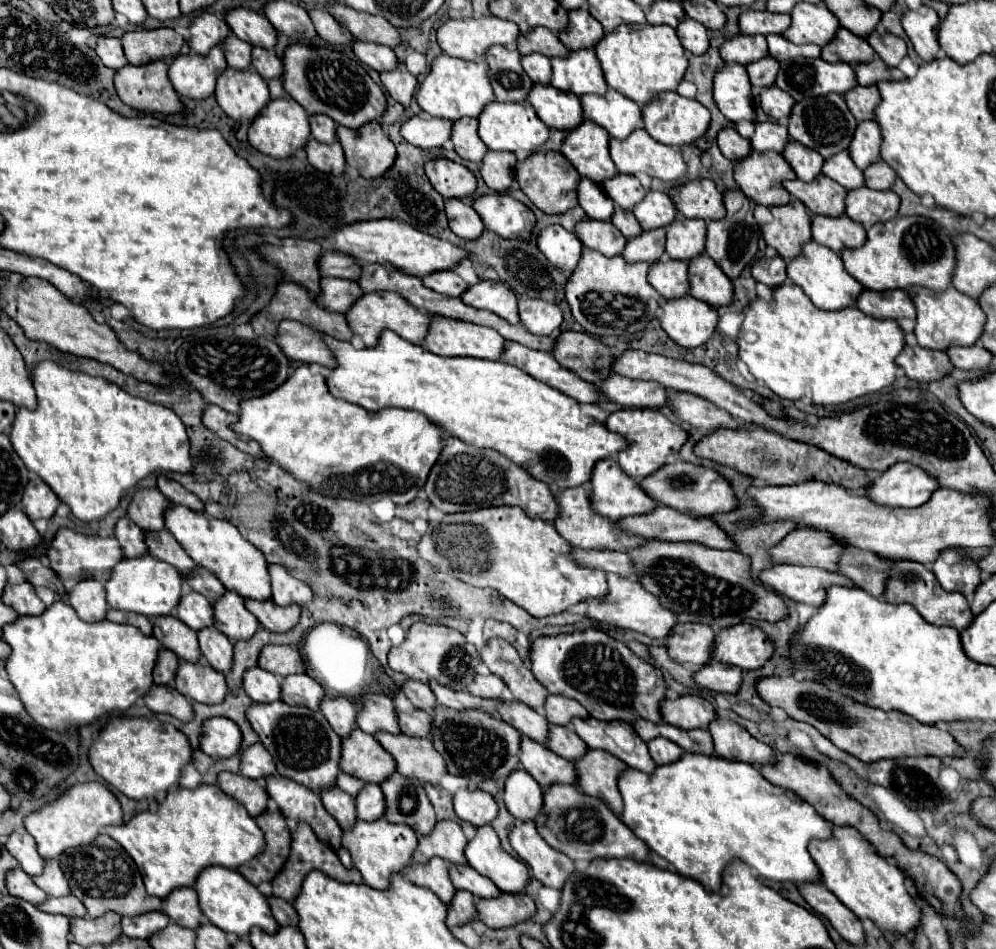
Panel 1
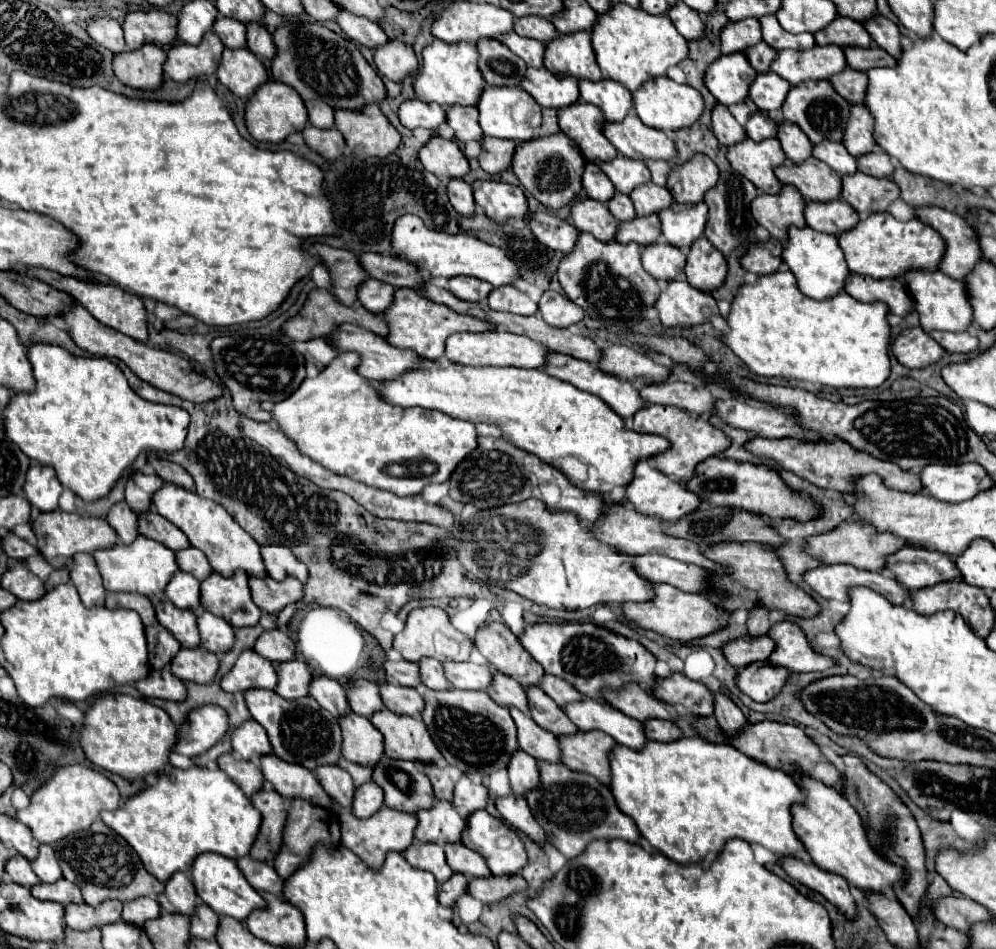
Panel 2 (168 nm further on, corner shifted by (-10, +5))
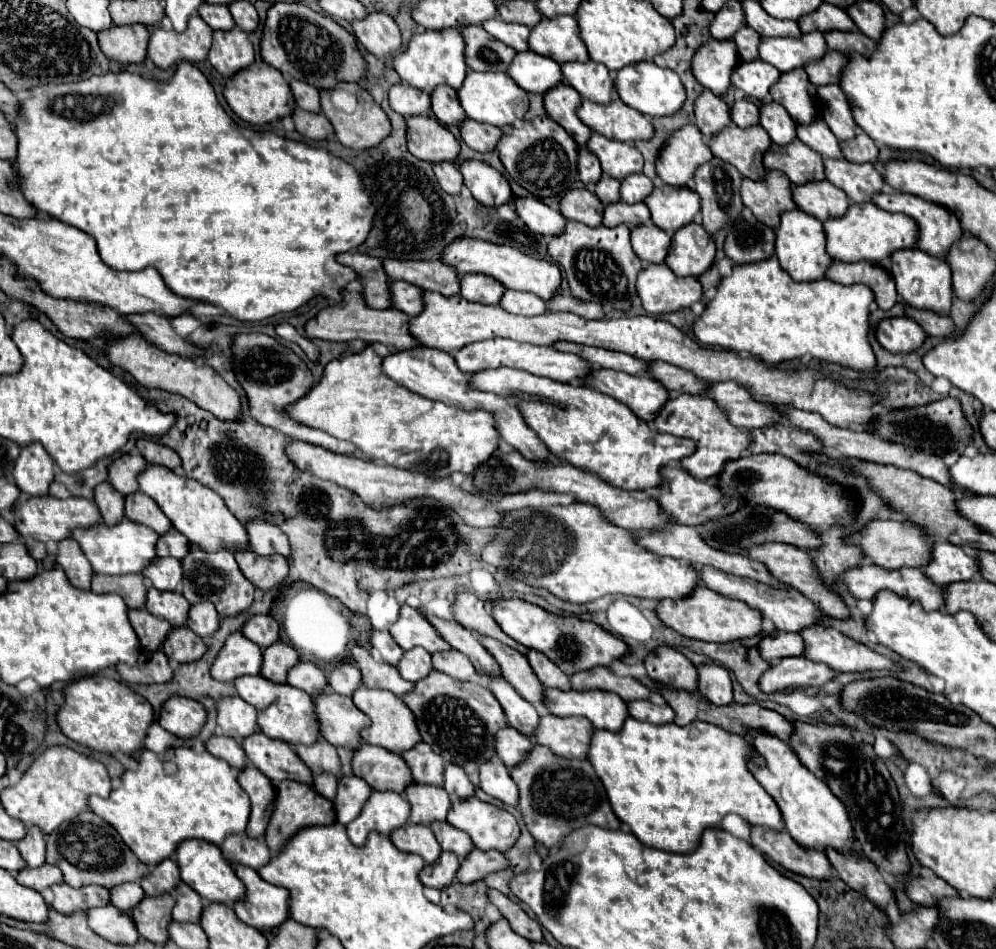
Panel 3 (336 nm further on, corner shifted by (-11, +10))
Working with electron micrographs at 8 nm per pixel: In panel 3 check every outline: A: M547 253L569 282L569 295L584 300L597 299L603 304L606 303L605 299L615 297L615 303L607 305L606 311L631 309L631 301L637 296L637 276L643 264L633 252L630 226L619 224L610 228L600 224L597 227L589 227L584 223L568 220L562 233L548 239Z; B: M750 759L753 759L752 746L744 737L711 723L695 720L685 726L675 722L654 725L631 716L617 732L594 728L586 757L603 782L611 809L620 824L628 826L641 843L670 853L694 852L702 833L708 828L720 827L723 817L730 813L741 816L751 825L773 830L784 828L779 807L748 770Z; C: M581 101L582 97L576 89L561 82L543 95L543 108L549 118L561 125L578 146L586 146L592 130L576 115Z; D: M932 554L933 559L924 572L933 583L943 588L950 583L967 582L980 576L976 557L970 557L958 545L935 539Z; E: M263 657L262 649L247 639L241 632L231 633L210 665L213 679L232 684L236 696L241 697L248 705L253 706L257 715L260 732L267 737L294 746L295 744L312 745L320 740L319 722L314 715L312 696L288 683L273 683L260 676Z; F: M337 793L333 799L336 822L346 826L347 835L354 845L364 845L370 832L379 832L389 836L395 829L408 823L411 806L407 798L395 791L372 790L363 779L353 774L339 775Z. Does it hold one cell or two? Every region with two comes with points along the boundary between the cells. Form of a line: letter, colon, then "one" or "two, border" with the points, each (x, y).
A: one
B: one
C: one
D: one
E: two, border (259, 675), (242, 674), (232, 683)
F: two, border (372, 790), (362, 804), (360, 811), (345, 825)

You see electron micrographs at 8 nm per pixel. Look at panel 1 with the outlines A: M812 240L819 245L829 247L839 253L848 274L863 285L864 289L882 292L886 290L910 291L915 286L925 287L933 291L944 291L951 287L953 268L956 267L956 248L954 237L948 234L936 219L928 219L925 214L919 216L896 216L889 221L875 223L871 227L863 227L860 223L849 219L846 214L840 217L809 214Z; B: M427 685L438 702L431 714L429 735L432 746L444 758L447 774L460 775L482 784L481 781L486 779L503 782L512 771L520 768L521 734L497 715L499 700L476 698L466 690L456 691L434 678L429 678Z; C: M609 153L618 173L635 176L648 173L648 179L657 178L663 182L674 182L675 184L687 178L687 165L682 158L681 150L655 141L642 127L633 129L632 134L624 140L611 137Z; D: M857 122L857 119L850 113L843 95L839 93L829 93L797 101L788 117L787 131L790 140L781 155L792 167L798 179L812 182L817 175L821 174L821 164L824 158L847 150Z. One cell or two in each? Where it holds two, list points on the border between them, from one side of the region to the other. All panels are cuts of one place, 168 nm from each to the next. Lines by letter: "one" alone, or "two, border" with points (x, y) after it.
A: two, border (866, 228), (865, 240), (862, 244), (845, 247), (838, 252)
B: two, border (437, 703), (460, 710), (468, 707), (483, 708), (498, 718)
C: one
D: two, border (790, 139), (795, 139), (805, 146), (812, 148), (823, 158)

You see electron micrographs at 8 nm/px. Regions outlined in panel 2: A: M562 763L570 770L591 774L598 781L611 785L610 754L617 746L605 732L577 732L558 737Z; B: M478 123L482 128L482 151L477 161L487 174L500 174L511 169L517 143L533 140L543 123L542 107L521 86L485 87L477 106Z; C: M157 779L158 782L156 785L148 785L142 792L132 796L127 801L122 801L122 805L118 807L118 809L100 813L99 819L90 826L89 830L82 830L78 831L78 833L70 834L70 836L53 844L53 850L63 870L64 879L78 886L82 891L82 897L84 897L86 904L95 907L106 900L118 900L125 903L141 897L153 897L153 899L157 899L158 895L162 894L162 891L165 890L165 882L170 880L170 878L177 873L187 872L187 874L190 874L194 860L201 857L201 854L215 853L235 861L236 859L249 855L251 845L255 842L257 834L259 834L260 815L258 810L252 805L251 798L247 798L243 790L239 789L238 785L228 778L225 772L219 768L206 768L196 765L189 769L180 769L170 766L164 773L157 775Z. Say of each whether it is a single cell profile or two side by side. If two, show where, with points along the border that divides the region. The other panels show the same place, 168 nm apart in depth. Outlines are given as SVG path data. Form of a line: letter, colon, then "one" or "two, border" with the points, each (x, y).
A: one
B: two, border (485, 136), (507, 138), (516, 143)
C: two, border (99, 819), (109, 825), (134, 850), (141, 863), (164, 883)

